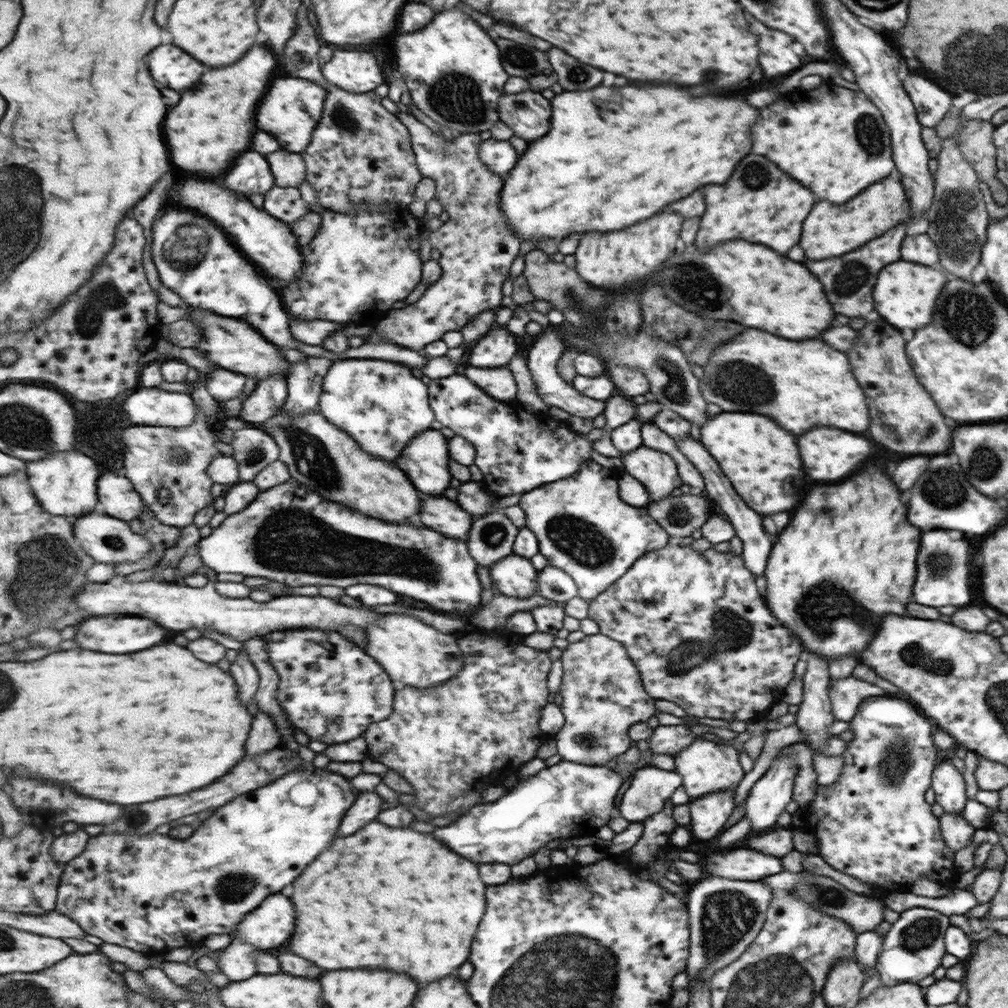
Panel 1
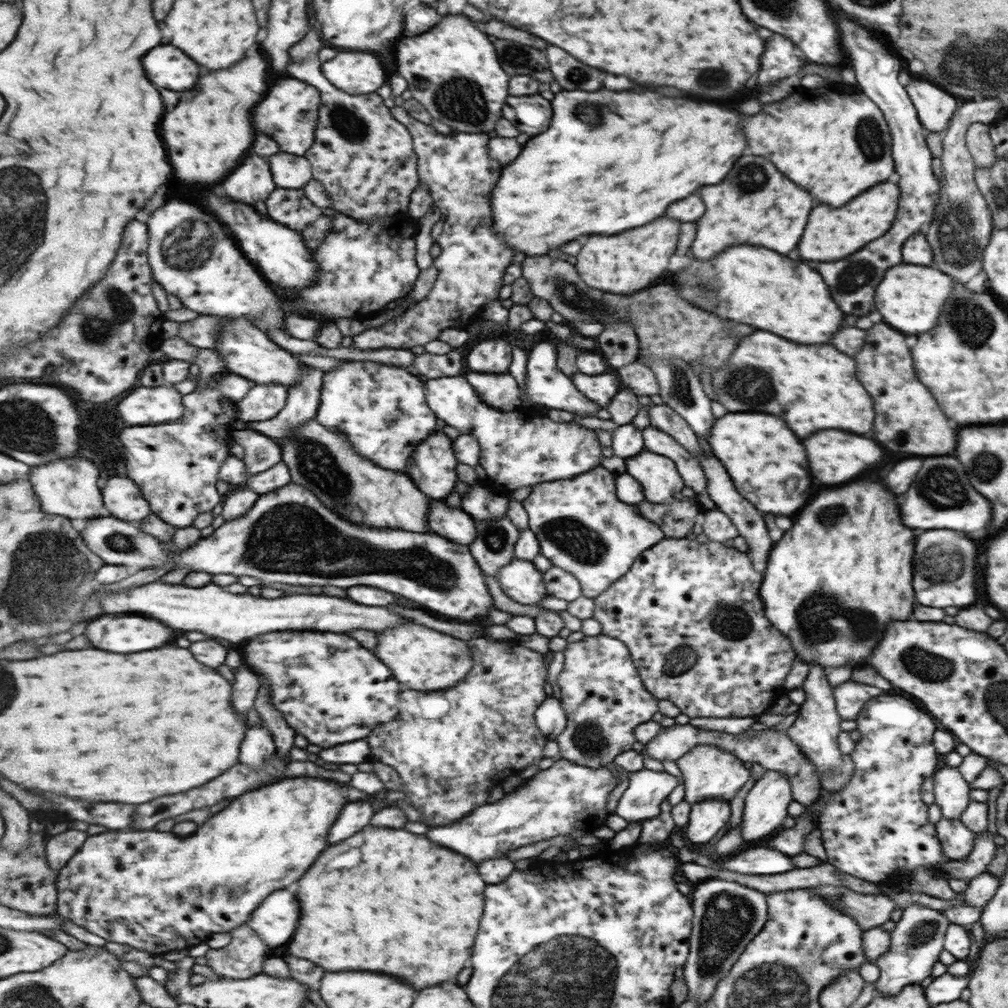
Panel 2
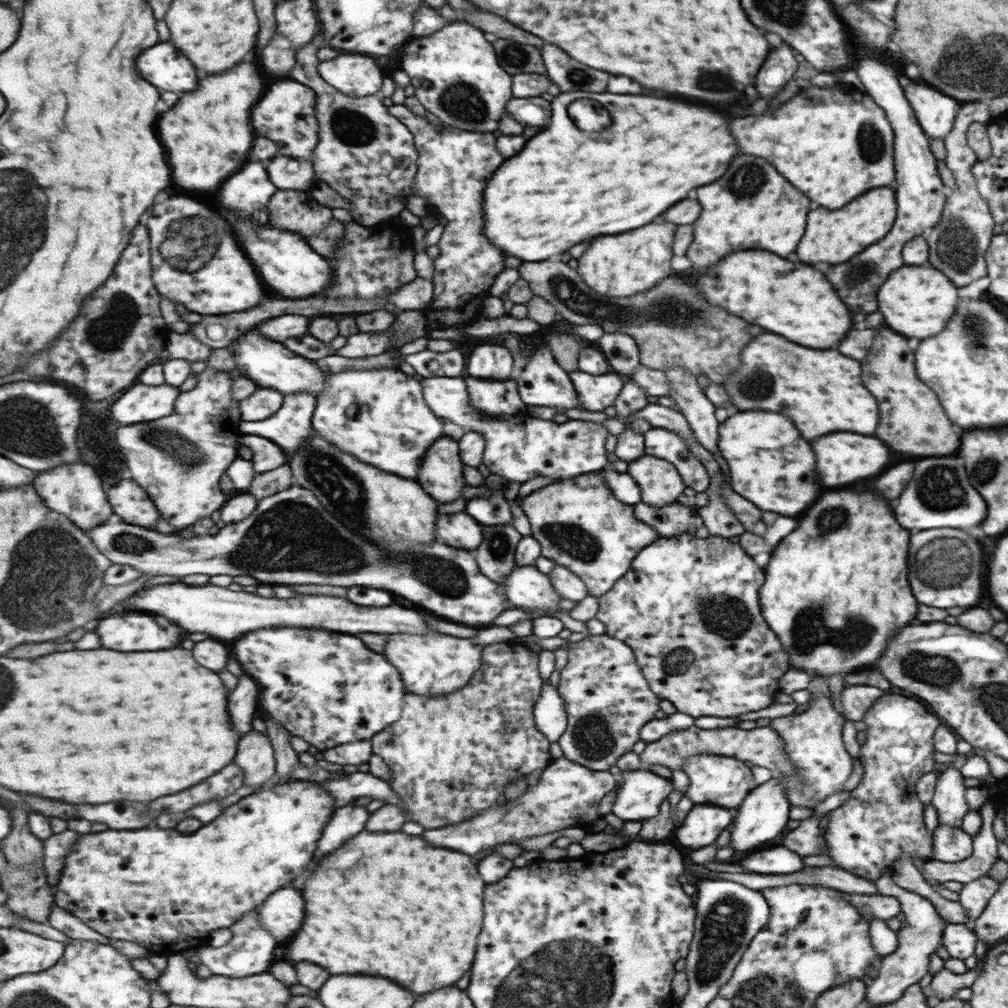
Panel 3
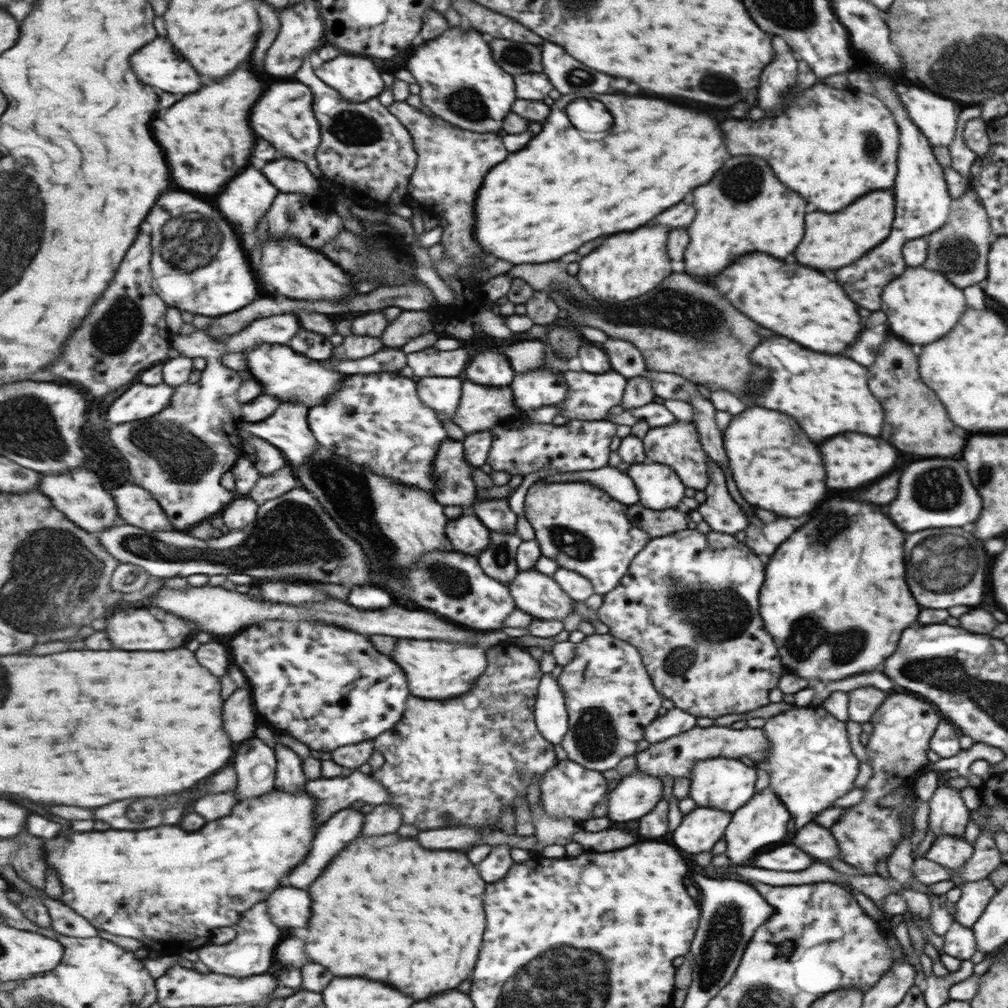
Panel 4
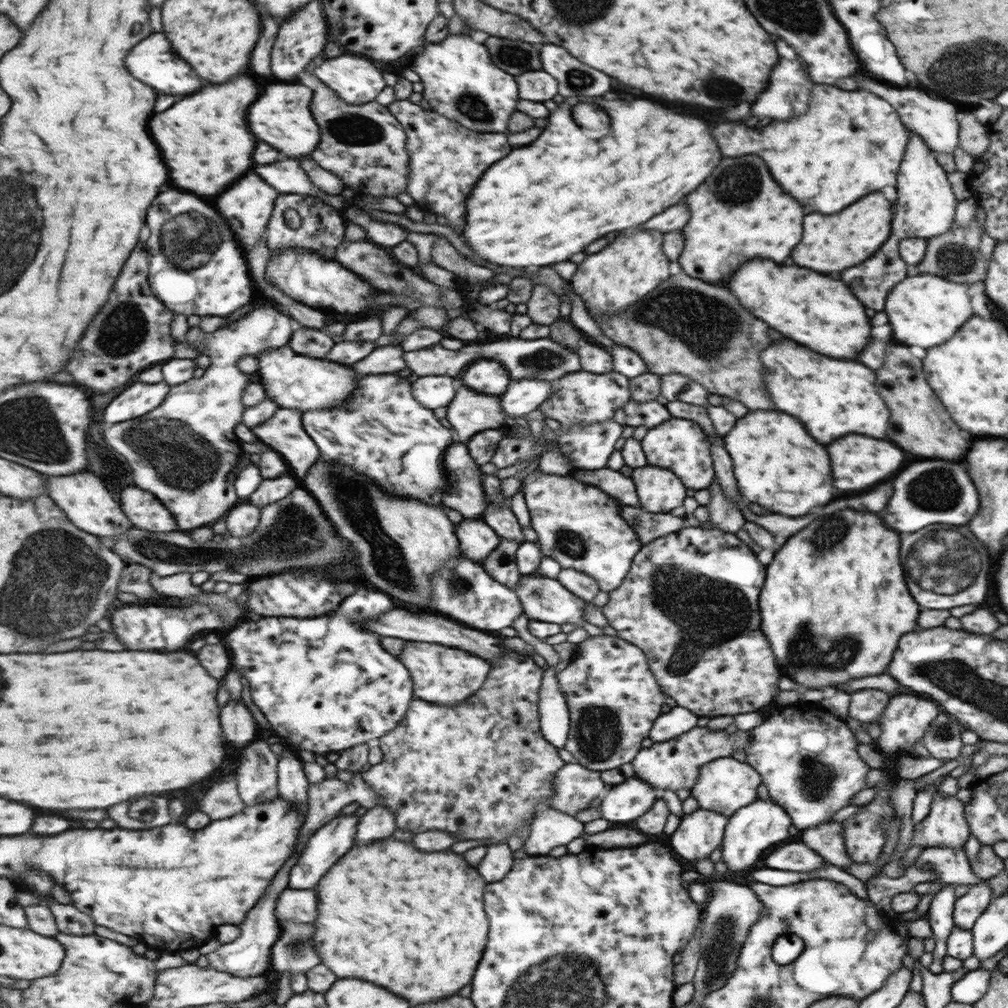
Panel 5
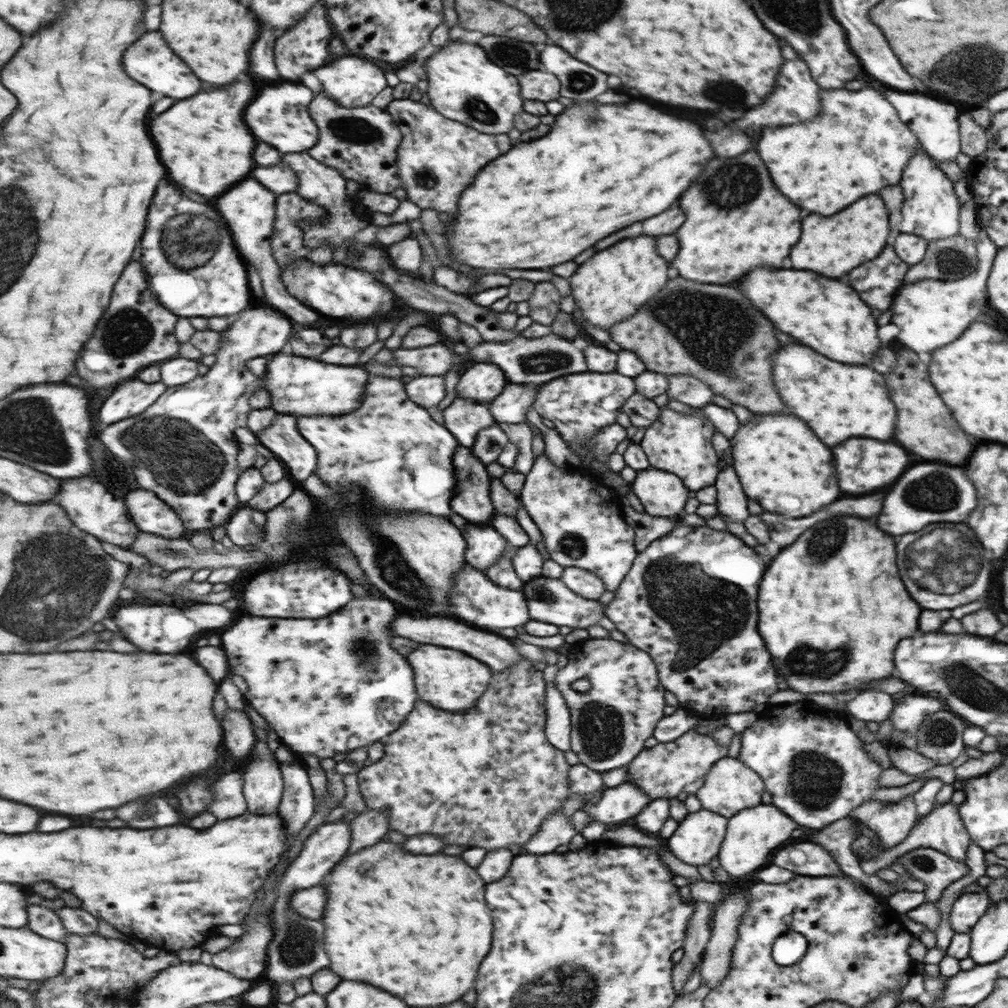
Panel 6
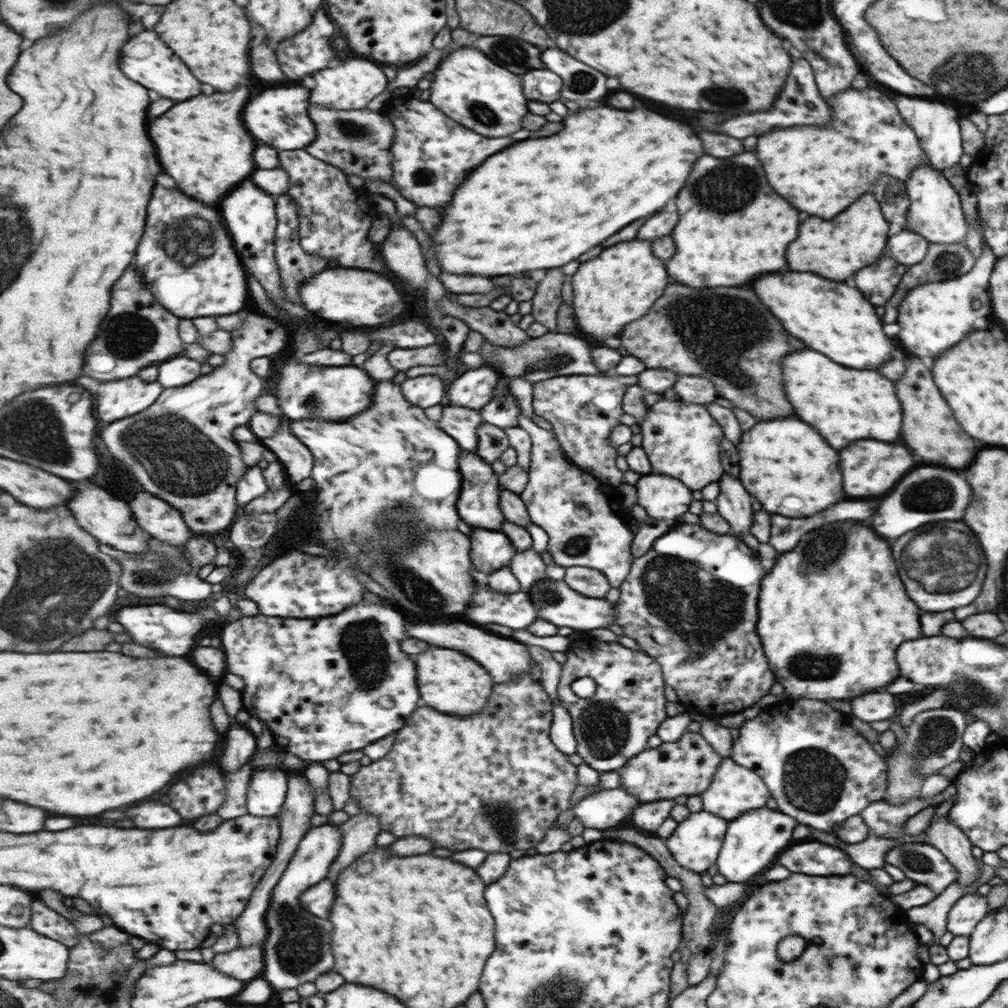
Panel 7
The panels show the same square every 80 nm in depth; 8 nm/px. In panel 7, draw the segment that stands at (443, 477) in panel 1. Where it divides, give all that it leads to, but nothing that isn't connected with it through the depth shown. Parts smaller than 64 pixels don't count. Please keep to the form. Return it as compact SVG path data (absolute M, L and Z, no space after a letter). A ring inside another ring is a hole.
M462 450L458 463L464 478L462 491L457 501L457 510L462 520L473 529L501 531L506 521L506 516L500 505L500 488L503 486L500 484L498 474L480 455L467 452L467 450Z

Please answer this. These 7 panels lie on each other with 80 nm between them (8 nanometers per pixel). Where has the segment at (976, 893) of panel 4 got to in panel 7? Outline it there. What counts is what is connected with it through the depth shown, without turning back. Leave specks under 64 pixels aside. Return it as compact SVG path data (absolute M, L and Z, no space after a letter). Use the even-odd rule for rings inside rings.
M974 893L960 896L949 909L946 918L946 932L952 937L969 937L974 926L989 911L986 897Z

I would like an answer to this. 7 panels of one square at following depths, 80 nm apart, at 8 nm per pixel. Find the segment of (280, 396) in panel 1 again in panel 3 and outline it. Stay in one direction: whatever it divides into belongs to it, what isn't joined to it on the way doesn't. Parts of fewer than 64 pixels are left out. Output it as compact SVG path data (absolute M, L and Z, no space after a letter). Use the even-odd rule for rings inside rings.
M260 387L249 398L239 401L242 421L271 418L283 406L286 394L280 390Z

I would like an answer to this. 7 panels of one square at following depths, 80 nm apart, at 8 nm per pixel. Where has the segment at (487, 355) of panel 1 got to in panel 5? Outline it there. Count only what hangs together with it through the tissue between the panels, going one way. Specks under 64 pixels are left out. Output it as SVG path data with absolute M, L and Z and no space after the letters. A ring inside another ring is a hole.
M479 359L464 372L463 384L475 392L502 396L512 382L509 371L497 359Z

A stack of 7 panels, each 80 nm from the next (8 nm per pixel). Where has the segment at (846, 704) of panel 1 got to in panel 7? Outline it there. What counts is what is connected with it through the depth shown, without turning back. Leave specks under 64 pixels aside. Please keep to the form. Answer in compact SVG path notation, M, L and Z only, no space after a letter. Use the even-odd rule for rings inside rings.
M863 694L861 698L851 700L851 716L863 720L863 722L879 722L893 716L897 702L891 694Z

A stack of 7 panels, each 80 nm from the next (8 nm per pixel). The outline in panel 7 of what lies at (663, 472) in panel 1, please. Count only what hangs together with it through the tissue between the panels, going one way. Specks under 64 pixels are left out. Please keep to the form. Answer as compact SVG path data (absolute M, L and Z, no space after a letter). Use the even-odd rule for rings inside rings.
M640 475L634 484L636 503L645 509L651 518L664 520L670 525L680 522L680 517L688 511L691 492L679 479L669 475Z

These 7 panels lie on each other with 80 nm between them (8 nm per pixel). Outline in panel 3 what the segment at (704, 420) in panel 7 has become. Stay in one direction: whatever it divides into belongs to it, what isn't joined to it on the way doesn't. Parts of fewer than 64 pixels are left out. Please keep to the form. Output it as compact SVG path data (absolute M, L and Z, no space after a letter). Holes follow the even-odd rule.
M651 427L642 434L644 455L671 463L683 482L696 493L704 492L710 485L707 468L689 451L688 443L672 430Z

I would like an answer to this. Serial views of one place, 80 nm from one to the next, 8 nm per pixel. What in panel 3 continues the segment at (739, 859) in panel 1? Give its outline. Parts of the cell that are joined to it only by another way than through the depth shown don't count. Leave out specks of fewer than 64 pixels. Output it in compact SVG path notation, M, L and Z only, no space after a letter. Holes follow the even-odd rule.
M781 846L771 848L771 850L763 850L763 852L755 852L745 856L741 862L737 860L735 864L739 870L743 868L745 873L756 873L765 875L789 874L795 870L801 870L801 858Z

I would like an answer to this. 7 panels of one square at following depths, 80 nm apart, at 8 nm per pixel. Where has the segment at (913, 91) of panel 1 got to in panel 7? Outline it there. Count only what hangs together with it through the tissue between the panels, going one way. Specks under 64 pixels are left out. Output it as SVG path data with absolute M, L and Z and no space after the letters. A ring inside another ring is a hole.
M899 94L895 98L897 99L893 101L897 113L919 140L926 156L925 160L929 162L929 165L937 170L959 167L963 138L959 138L960 126L957 126L957 112L943 104L927 102L921 98L909 98L909 96L899 96Z

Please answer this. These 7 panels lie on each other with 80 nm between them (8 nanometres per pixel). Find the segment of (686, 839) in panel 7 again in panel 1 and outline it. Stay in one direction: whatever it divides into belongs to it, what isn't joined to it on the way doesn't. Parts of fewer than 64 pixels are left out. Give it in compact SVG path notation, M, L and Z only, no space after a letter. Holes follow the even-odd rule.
M725 789L713 794L705 794L687 803L690 816L687 830L699 840L709 840L719 834L723 824L733 810L733 789Z

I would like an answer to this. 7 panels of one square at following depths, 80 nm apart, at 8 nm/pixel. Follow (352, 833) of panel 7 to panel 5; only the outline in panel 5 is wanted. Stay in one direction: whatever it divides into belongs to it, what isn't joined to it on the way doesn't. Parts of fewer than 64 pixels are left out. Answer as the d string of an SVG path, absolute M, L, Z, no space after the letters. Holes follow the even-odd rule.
M375 806L369 809L359 820L357 844L369 844L379 838L391 836L397 830L395 814L387 806Z

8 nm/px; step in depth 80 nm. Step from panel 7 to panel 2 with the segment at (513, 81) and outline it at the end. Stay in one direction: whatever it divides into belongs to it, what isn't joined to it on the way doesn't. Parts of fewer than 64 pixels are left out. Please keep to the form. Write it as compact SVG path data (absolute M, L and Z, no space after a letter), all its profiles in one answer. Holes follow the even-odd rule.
M445 16L445 20L437 24L437 28L428 30L425 34L414 37L401 36L394 48L399 48L398 72L407 79L412 96L428 111L431 118L442 121L454 132L479 134L496 130L499 118L503 118L501 110L511 94L509 85L512 76L503 70L495 44L469 18Z

